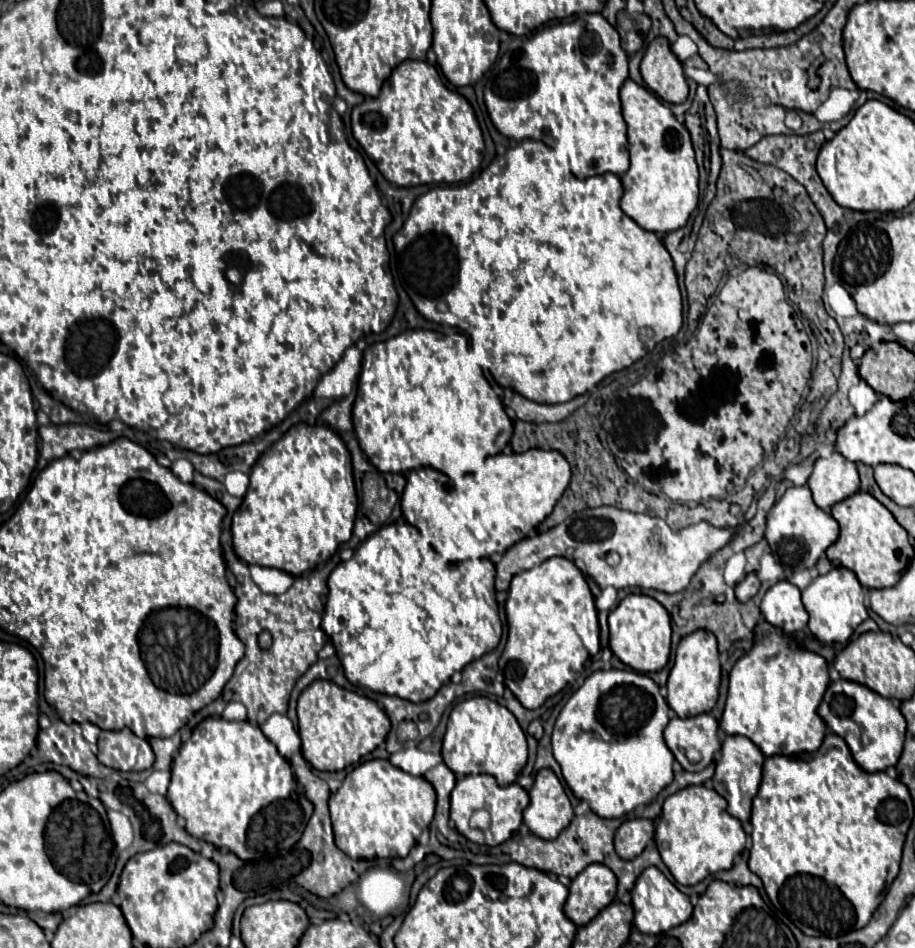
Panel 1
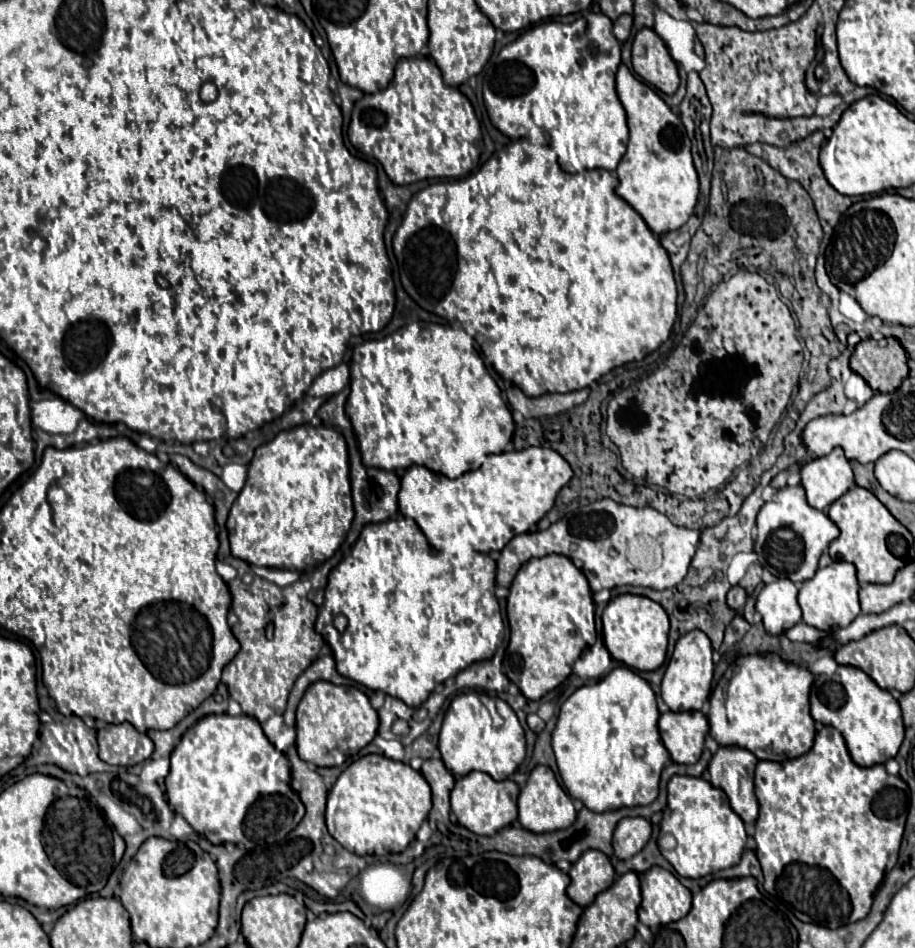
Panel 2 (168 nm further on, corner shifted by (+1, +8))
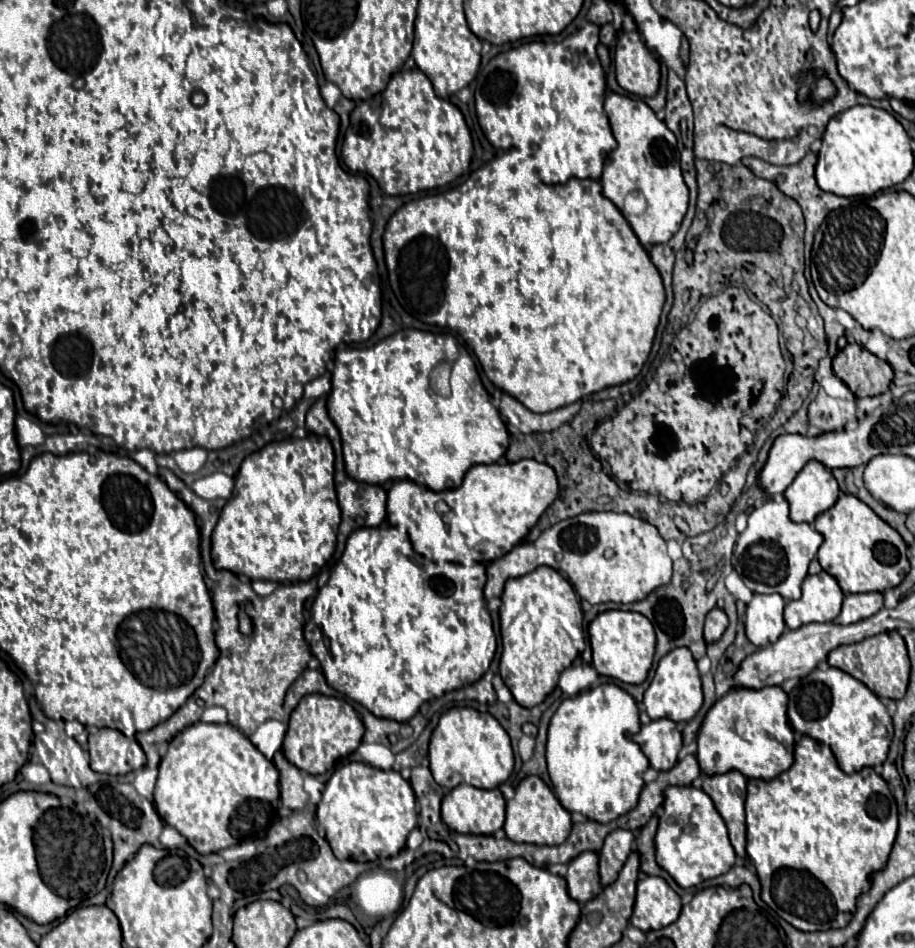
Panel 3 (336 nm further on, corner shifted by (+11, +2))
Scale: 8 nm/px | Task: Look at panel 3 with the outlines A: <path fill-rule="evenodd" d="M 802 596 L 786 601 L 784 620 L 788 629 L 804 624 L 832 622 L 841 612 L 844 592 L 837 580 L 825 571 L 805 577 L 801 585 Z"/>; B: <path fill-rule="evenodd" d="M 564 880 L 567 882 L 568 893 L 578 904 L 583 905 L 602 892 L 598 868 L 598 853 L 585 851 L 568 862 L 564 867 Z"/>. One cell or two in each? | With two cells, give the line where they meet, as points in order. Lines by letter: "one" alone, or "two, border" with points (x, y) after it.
A: one
B: one

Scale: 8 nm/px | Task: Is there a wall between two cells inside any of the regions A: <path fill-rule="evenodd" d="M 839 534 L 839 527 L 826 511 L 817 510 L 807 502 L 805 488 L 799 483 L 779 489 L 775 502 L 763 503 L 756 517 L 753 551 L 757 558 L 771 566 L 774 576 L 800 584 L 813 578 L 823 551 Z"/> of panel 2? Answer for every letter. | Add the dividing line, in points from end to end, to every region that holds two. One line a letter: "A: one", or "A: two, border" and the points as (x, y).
A: one

